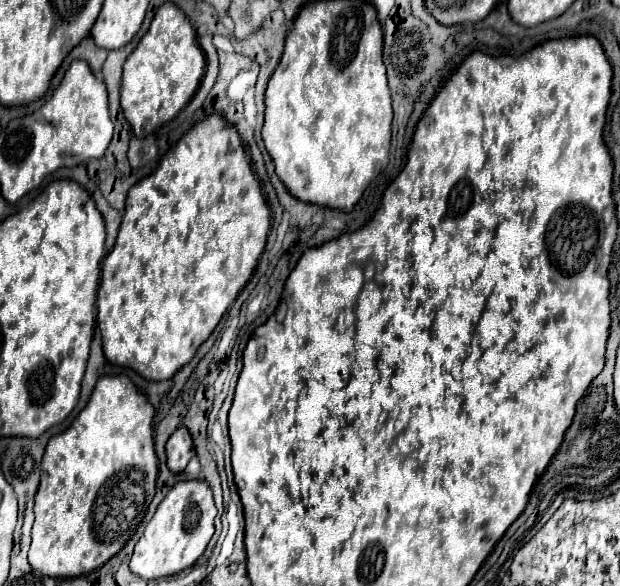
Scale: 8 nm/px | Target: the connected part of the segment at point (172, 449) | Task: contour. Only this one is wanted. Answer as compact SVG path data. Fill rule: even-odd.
M178 427L172 437L166 443L166 455L168 455L168 469L172 473L182 473L188 465L188 461L194 457L194 445L192 437L186 427Z

